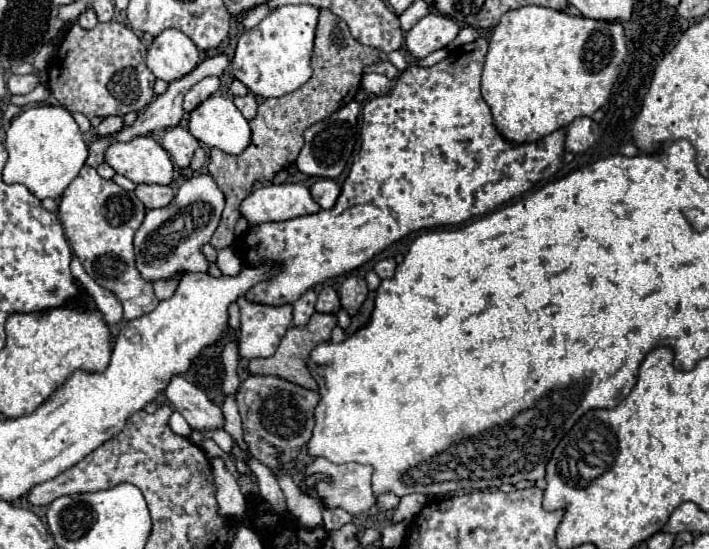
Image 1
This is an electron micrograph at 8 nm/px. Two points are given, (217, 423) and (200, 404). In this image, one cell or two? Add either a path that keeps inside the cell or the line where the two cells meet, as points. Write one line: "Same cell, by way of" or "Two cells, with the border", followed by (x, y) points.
Same cell, by way of (211, 412)

